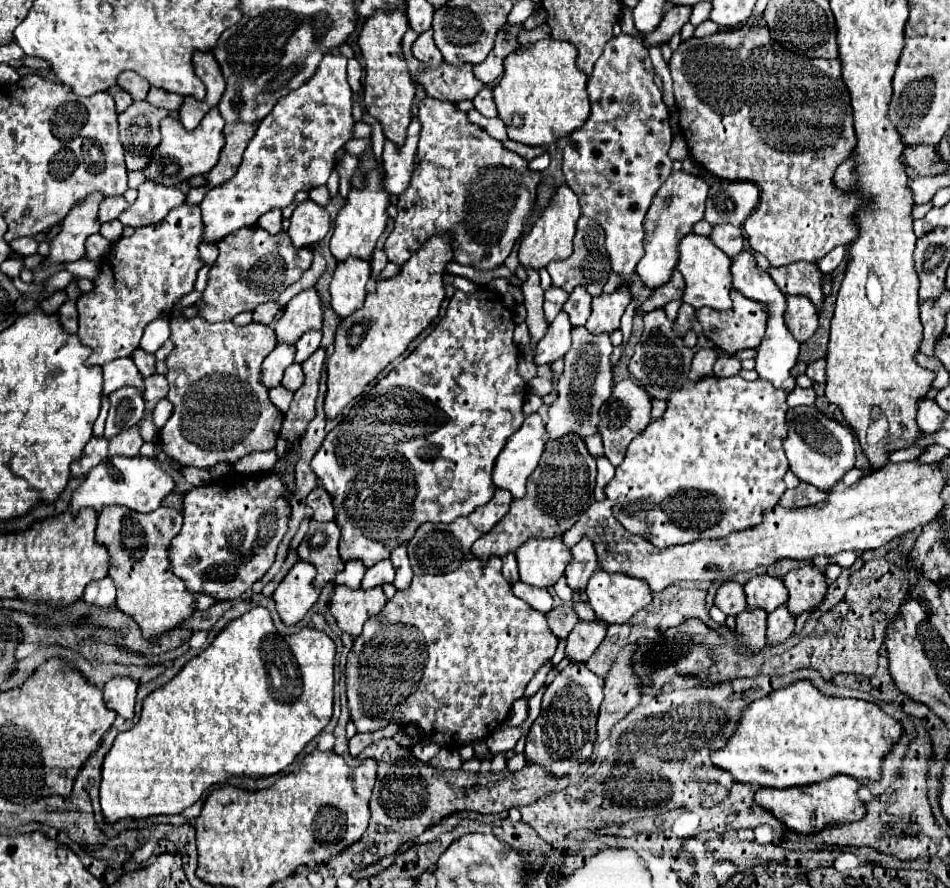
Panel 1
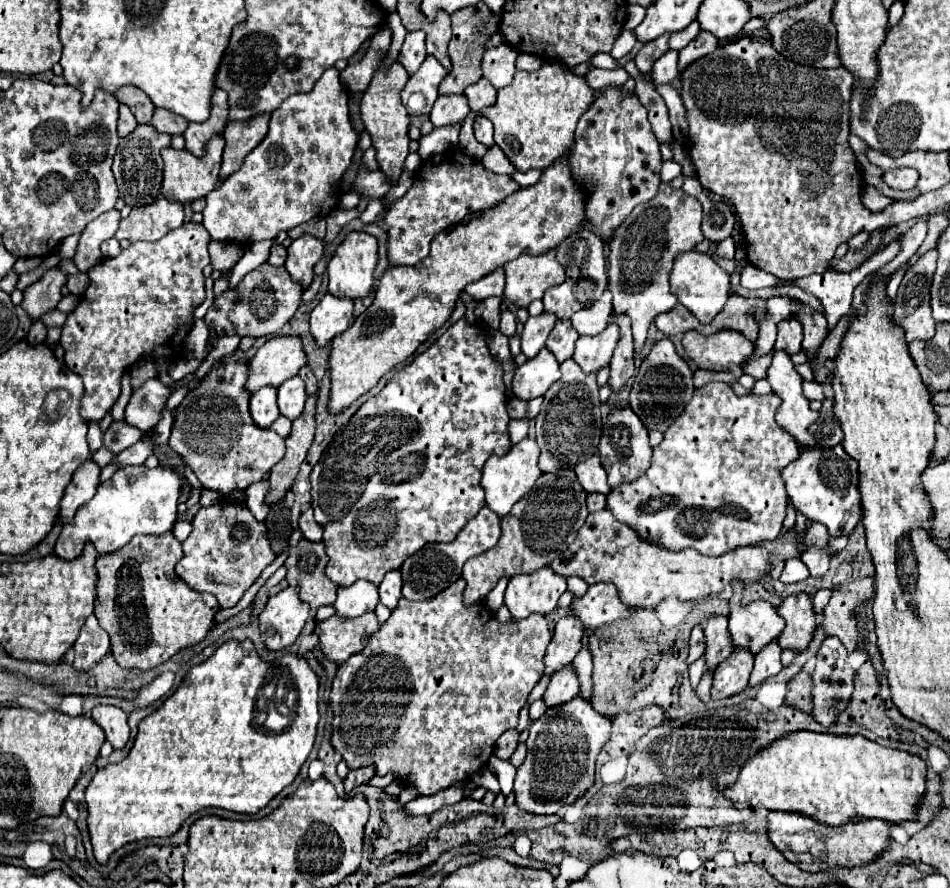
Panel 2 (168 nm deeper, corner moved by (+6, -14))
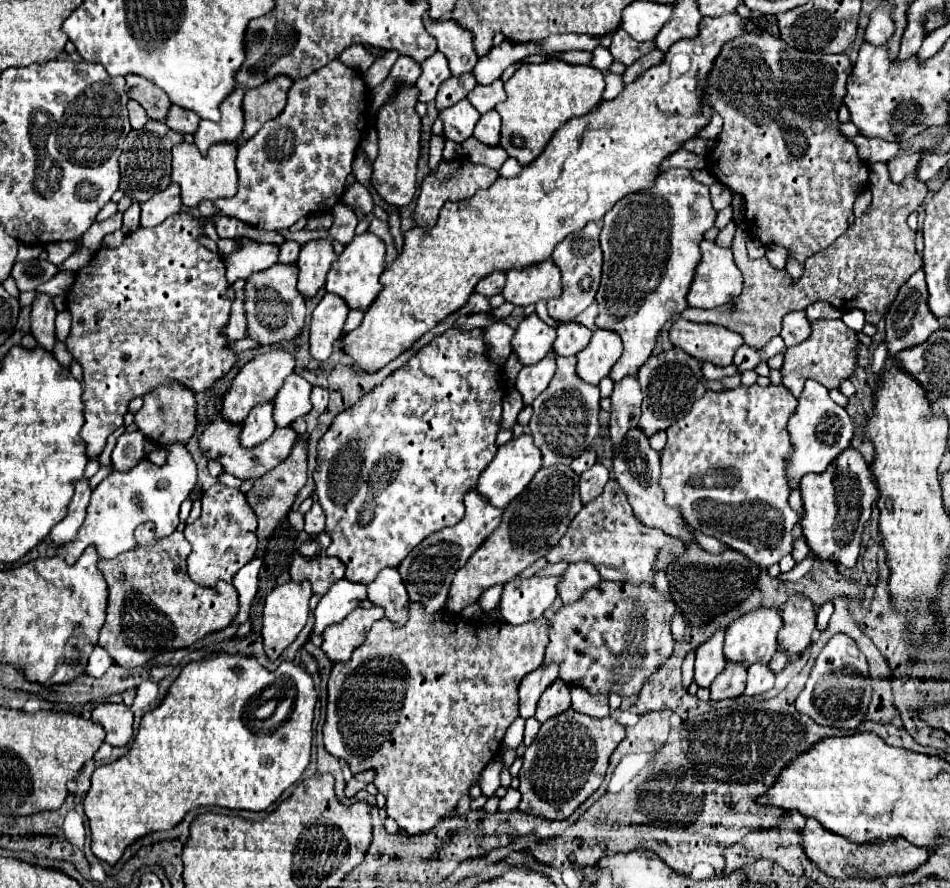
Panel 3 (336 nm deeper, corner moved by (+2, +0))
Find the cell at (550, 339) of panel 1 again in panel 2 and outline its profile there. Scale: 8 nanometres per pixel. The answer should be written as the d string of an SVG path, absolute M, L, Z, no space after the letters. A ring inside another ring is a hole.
M544 347L532 361L528 359L516 369L512 391L518 399L530 401L538 395L544 395L556 379L560 379L560 363L552 355L552 351Z

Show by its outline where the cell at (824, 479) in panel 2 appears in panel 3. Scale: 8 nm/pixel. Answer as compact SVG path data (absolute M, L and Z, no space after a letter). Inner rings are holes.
M850 447L824 473L804 475L800 481L800 497L804 505L800 529L810 547L810 553L820 561L854 567L860 553L864 525L870 519L872 503L878 497L870 479L870 469L862 455Z

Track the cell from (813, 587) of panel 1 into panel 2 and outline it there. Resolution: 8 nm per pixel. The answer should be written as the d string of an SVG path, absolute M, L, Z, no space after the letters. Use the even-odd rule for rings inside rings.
M796 593L782 601L778 613L784 617L786 627L778 637L778 645L782 649L804 651L816 631L816 615L808 593Z

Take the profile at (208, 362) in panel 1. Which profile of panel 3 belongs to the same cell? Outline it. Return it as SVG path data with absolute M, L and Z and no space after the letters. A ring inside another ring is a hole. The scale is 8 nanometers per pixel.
M208 405L208 415L210 415L210 423L204 429L204 433L200 435L202 453L210 461L222 463L226 473L232 473L232 475L236 475L240 479L258 479L264 473L268 473L270 469L274 469L276 465L280 465L284 459L288 459L288 455L290 455L290 451L292 451L292 447L296 443L296 437L298 437L298 433L292 427L284 427L284 429L276 429L264 443L260 443L260 445L256 445L252 449L242 449L240 443L238 443L242 427L224 421L222 415L220 415L220 407L214 409L212 405Z

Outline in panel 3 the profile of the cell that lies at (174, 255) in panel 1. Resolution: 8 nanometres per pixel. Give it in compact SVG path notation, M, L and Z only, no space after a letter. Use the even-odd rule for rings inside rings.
M176 213L172 217L168 217L164 223L160 223L158 227L152 227L152 229L144 229L144 227L138 227L136 231L128 233L122 241L120 247L116 249L110 249L110 247L100 247L92 261L82 267L76 277L74 277L74 283L68 291L68 311L72 315L72 329L70 329L70 335L66 339L66 347L68 351L74 355L74 359L82 365L84 369L84 417L86 417L86 423L80 431L80 437L84 439L84 445L86 445L86 457L88 459L94 459L102 453L102 449L106 447L106 439L110 433L114 433L122 423L124 423L124 415L128 413L128 405L134 397L144 397L148 391L152 391L154 387L158 385L172 385L174 381L184 385L186 389L190 389L192 393L206 393L210 391L238 361L238 353L236 351L230 351L228 349L228 343L230 339L222 333L222 329L228 325L228 319L230 319L230 299L226 297L226 291L228 291L228 281L224 277L224 261L218 253L212 253L208 251L204 245L200 245L196 239L202 237L204 233L200 231L202 227L202 221L188 215L188 213Z

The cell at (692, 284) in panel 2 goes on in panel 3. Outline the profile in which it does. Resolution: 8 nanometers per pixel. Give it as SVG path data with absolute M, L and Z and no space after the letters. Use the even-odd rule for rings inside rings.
M702 241L702 261L690 285L688 305L698 309L720 307L742 291L742 273L734 263L732 249L718 247L714 241Z

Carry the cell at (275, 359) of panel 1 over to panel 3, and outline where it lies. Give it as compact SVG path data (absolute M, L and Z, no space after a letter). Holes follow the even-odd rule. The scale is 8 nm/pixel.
M272 403L258 405L250 411L250 415L244 421L242 433L240 433L240 445L244 449L252 449L254 445L260 445L266 441L266 437L276 429L276 423L272 419Z

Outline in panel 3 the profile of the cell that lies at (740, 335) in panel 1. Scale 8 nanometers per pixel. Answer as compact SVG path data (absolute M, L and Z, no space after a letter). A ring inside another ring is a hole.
M684 317L674 321L670 341L674 347L680 347L698 361L710 361L714 365L730 365L736 349L742 345L742 337L726 327L700 325Z

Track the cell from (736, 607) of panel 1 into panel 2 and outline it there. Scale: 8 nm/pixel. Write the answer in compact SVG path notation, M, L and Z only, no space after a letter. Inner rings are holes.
M710 615L704 623L706 635L706 669L716 669L732 651L732 639L728 639L728 617L724 615Z

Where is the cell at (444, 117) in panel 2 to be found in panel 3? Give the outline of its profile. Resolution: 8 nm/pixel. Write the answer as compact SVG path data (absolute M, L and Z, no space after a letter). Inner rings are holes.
M458 101L454 107L448 107L440 113L440 119L444 121L444 135L446 139L454 143L462 143L464 139L472 137L472 131L476 123L480 121L480 113L466 101Z

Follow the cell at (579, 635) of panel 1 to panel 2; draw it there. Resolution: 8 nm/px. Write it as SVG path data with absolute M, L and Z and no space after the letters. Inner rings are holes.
M568 665L568 667L564 667L564 671L556 671L556 675L552 675L550 685L544 693L544 699L546 699L548 707L556 707L556 705L570 701L578 693L580 693L578 675L574 673L574 667Z

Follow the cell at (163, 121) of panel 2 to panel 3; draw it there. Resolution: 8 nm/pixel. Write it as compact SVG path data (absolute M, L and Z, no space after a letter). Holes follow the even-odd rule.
M176 105L170 107L170 113L168 113L168 119L166 119L166 125L176 129L178 133L186 135L186 133L196 133L198 129L198 123L200 123L200 117L196 117L196 113L192 111L186 111L186 109L180 109Z

